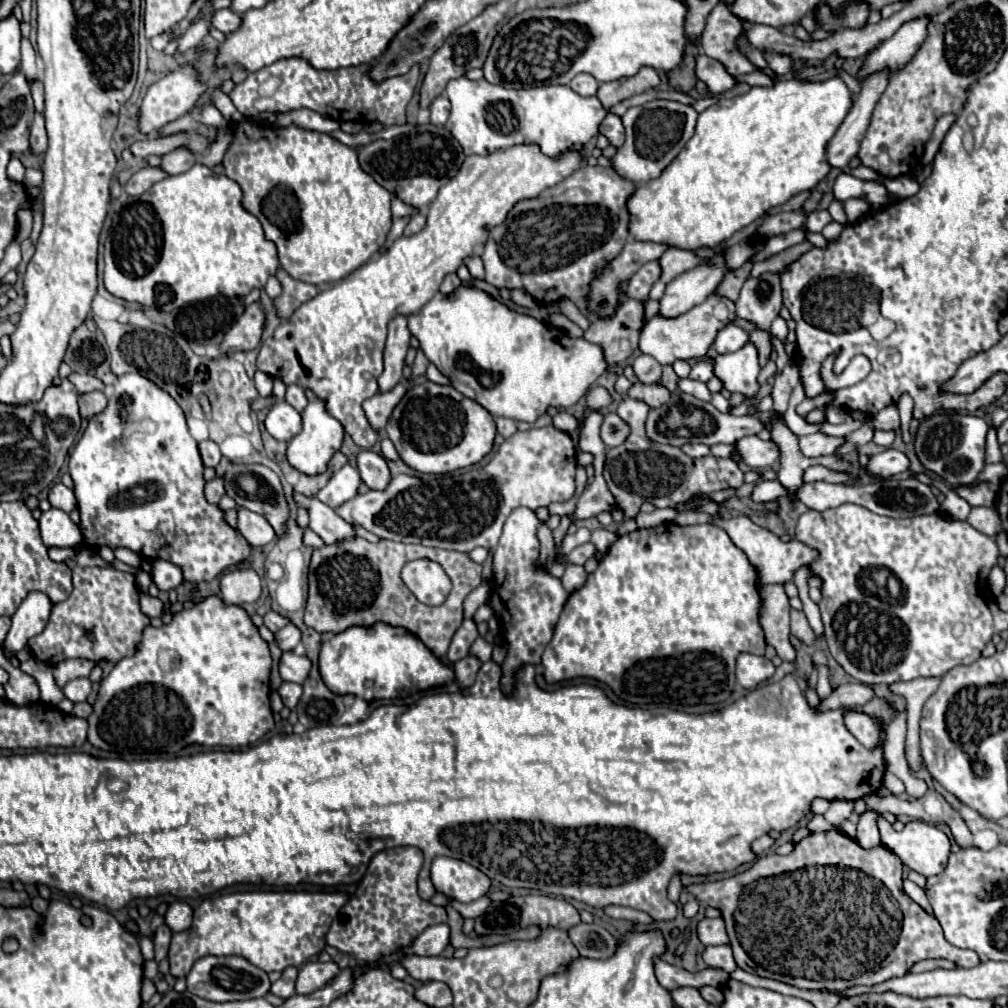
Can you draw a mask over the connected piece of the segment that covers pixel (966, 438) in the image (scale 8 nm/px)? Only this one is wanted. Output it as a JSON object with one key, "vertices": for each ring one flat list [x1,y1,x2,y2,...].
{"vertices":[[942,412,922,420,916,432,914,450,918,460,926,470,936,472,940,478,950,482,952,486,966,486,976,480,980,470,984,468,984,444,988,422,984,418,972,414,956,414,956,412]]}

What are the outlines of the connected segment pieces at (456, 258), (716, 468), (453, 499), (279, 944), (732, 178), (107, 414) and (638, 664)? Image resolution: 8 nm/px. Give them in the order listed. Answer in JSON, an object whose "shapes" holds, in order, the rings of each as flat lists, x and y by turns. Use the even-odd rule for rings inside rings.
{"shapes":[[[518,144,506,150,496,150,488,156,468,156,458,170,456,178,452,178,446,186,440,188,438,198,428,208,428,224,420,234,398,238,386,254,378,254,372,262,366,262,350,276,340,280,334,286,328,286,316,298,302,304,288,322,282,322,274,334,262,342,258,354,258,368,270,376,282,374,286,368,284,382,296,384,300,388,310,388,318,398,322,398,328,406,328,412,342,422,346,432,352,436,356,446,372,448,380,432,370,426,364,416,362,402,378,392,378,376,382,374,382,350,386,342,386,324,396,314,414,314,438,292,440,282,448,272,456,272,464,258,474,256,476,248,486,244,490,230,502,224,508,212,516,202,538,198,542,190,556,186,572,172,576,172,584,164,582,152,564,152,558,158,550,158,540,152,538,144]],[[624,398,618,404,618,416,630,426,630,436,618,448,606,452,606,466,604,466,604,480,616,498,616,506,624,510,626,518,634,518,642,506,642,502,650,502,656,508,668,508,682,502,688,502,696,492,716,492,724,488,740,488,742,486,742,470,730,458,690,458,680,448,652,444,646,436,644,424,648,406,640,400]],[[552,424,530,428,506,438,498,454,484,468,458,470,446,476,428,478,424,484,416,476,392,476,388,488,368,490,344,502,336,512,354,526,362,526,378,538,470,552,476,546,494,548,504,520,516,506,536,510,552,502,564,502,574,496,576,452,570,436],[486,466,492,466,492,474]],[[234,892,234,894,220,894,202,900,194,910,194,922,188,930,176,932,172,936,168,960,170,960,170,974,174,978,184,978,192,964,208,954,214,956,242,956,254,966,262,968,264,972,278,970,282,972,288,966,300,968,312,956,318,956,326,946,326,932,330,922,338,914,338,910,346,904,348,896,344,892]],[[840,76,828,80,780,78,772,86,754,86,746,94,720,98,714,106,698,114,696,134,664,174,640,184,628,200,630,234,636,240,668,242,668,246,686,250,716,246,730,238,768,210,786,204,792,196,804,190,812,190,826,178,832,168,826,158,826,146,850,108,852,92]],[[128,372,122,374,116,384,114,384,114,392,110,396,108,408,100,414,96,414,90,422,88,428,84,430,82,438,78,440,78,444,74,446,72,454,70,454,70,462,68,462,68,470,72,470,72,480,74,480,74,494,78,498,78,510,80,510,80,530,84,536,84,542,90,548,100,548,100,546,124,546,130,548,134,552,138,552,144,558,162,558,162,560,170,560,176,562,182,570,184,570,184,580,192,580,192,582,202,582,202,580,214,580,216,576,220,576,224,570,228,570,228,566,236,566,240,562,244,562,250,556,250,546,248,542,242,538,242,534,238,530,232,530,226,522,224,522,224,512,218,506,212,506,210,502,206,502,204,498,204,464,200,462,200,452,198,452,198,444,196,440,190,436,188,426,186,426,186,418,182,408,176,404,176,400,162,390,158,384,154,384,152,380,148,380,146,376,142,376,140,372]],[[670,524,668,528,648,528,648,530,634,530,626,536,620,536,610,550,604,554,600,560,598,568,588,576,586,584,578,588,576,592,570,594,562,616,554,628,554,638,546,646,542,654,542,664,544,664,544,678,546,682,554,684,560,680,570,680,570,678,594,678,602,680,608,684,626,704,632,706,652,706,652,704,664,704,664,706,682,706,682,704,716,704,724,702,736,684,734,678,734,662,736,656,742,652,750,654,764,654,766,642,764,642,764,630,760,626,758,614,760,614,760,592,758,592,758,572,756,568,748,562,746,554,730,540,730,536,712,524,698,524,698,526,678,526]]]}

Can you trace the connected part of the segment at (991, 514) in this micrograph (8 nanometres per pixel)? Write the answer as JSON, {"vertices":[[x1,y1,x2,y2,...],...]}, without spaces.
{"vertices":[[972,508,966,522,986,536,996,536,1002,530,1002,526,998,522,998,514,994,508]]}

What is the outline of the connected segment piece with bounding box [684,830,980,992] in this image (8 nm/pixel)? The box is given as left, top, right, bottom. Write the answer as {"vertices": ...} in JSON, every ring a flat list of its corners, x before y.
{"vertices":[[838,830,810,834,800,840,788,856,770,854,754,862,742,874,716,882,690,884,684,886,684,890,706,906,722,912,736,964,742,970,796,988,840,992,856,984,880,984,888,978,904,976,908,966,928,958,946,958,958,968,972,968,980,962,976,952,952,946,944,938,938,920,906,896,902,890,902,862,892,850,886,846,860,850,852,838]]}

